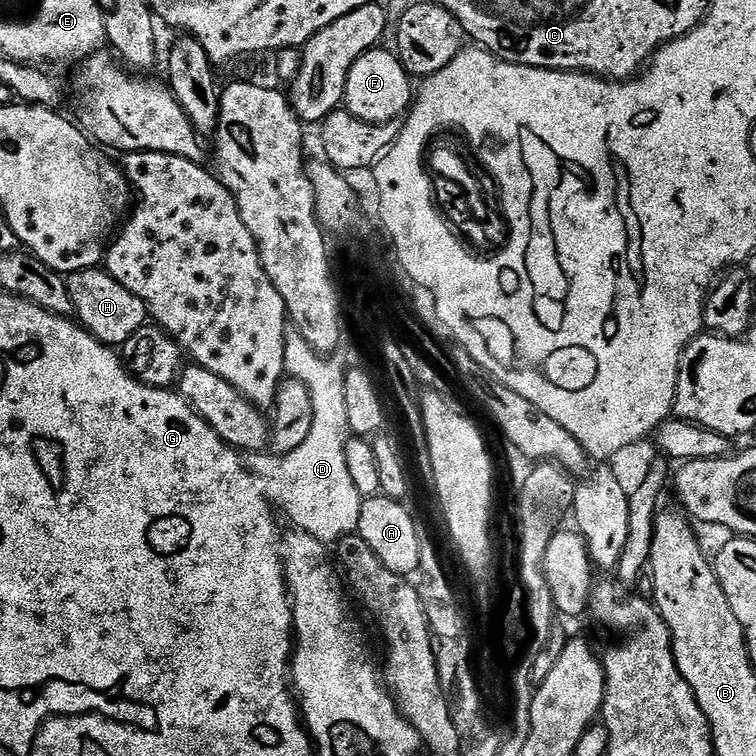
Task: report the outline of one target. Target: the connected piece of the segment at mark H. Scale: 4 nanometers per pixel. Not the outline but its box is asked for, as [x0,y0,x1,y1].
[67,267,149,346]

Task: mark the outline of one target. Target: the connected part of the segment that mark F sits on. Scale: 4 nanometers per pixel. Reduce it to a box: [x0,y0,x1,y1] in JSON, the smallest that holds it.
[343,46,414,124]

